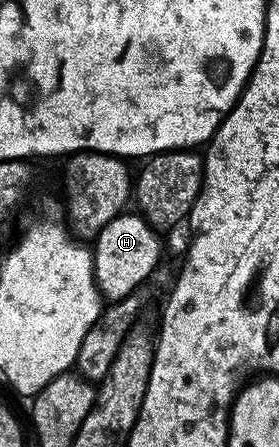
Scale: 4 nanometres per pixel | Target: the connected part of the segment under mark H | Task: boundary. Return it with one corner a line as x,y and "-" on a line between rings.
126,210
111,218
107,226
98,230
91,244
93,277
106,301
122,300
134,295
137,287
152,274
161,260
161,240
158,229
151,227
145,217
136,211

